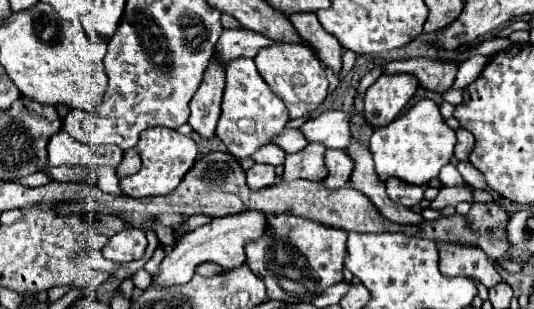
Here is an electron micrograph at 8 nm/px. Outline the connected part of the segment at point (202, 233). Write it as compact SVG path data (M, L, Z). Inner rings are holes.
M243 211L237 215L229 215L229 217L221 217L221 219L213 219L211 223L185 233L177 247L165 255L165 259L161 261L159 267L159 275L153 279L153 285L159 287L169 287L169 285L183 285L187 281L191 281L191 277L195 275L195 267L199 263L205 261L213 261L225 269L235 269L241 267L245 261L245 253L243 253L243 245L247 241L255 241L257 237L263 235L263 229L267 227L267 215L259 213L259 211Z

